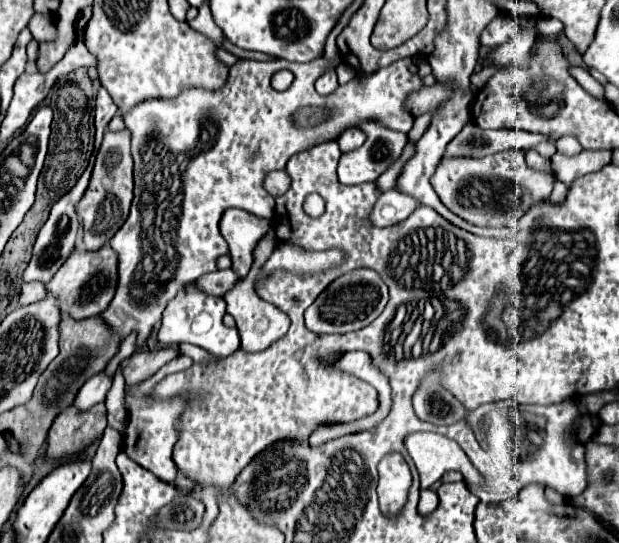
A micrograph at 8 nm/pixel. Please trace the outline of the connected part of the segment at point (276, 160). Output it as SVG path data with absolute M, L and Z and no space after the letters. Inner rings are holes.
M321 57L315 63L291 63L283 59L251 61L239 59L229 67L229 77L221 89L207 91L201 87L187 87L173 99L145 99L139 105L123 113L123 123L131 131L131 155L135 161L135 199L129 219L111 239L111 247L117 253L119 281L111 305L101 313L101 319L119 333L121 341L135 331L137 339L145 339L145 329L153 329L149 323L157 323L169 299L179 289L187 287L205 273L217 271L217 259L227 255L227 243L219 233L219 219L225 209L241 207L263 219L271 219L275 211L275 199L265 193L263 179L269 171L285 169L291 155L311 149L313 145L339 139L347 129L359 127L361 121L375 121L387 129L409 133L413 127L411 115L403 109L403 101L411 91L423 87L419 75L413 75L409 67L413 59L399 59L389 67L379 69L371 77L359 81L353 79L347 85L339 85L331 95L323 97L315 91L313 83L319 73L327 69L327 61ZM289 69L295 79L287 91L275 91L271 87L271 75ZM303 105L329 107L331 115L311 128L295 127L291 113Z

